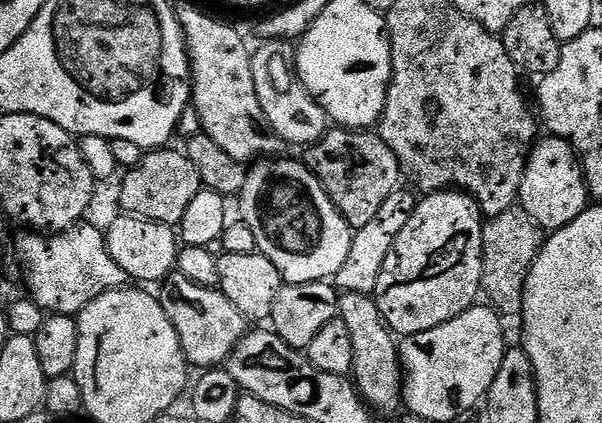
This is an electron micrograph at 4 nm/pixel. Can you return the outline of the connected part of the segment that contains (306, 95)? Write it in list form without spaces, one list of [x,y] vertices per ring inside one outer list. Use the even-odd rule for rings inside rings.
[[[276,38],[266,39],[265,44],[252,49],[251,78],[255,78],[255,94],[259,94],[259,106],[263,106],[263,114],[267,114],[267,122],[285,140],[286,145],[301,144],[308,146],[318,144],[329,131],[331,121],[329,115],[319,106],[319,102],[303,86],[295,71],[291,57],[295,48],[288,40]]]

